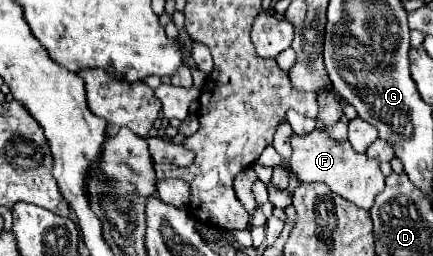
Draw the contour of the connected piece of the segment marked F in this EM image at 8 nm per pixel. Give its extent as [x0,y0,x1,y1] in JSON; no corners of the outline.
[289,130,385,210]

